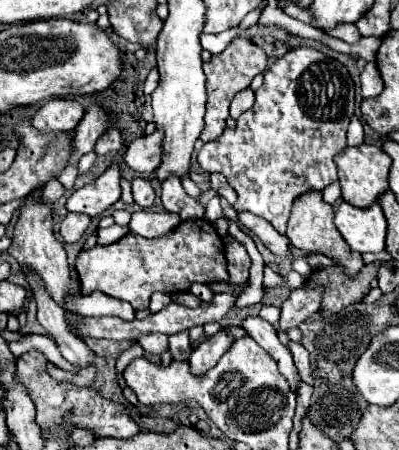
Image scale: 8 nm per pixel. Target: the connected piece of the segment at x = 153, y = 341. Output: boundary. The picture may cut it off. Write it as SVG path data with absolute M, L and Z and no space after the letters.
M149 333L149 335L145 335L145 337L139 339L139 345L147 353L151 353L155 357L161 357L169 349L169 337L163 335L163 333Z

